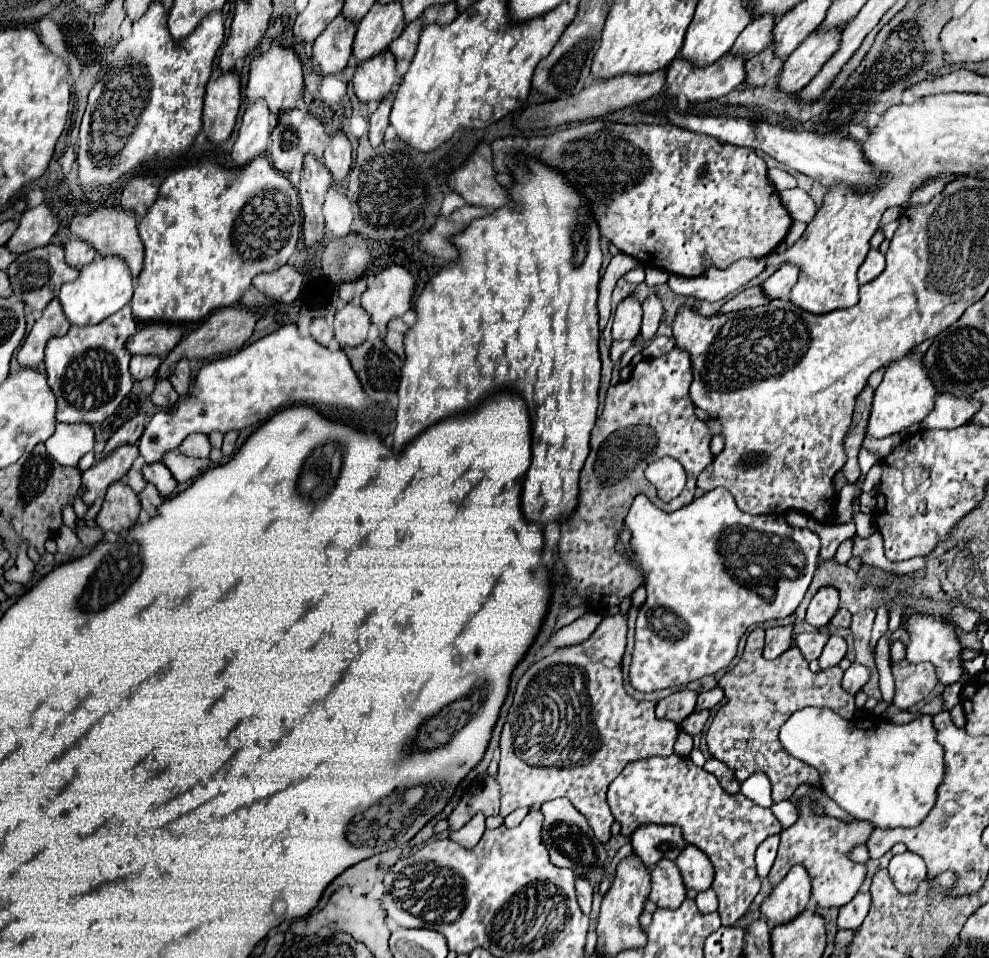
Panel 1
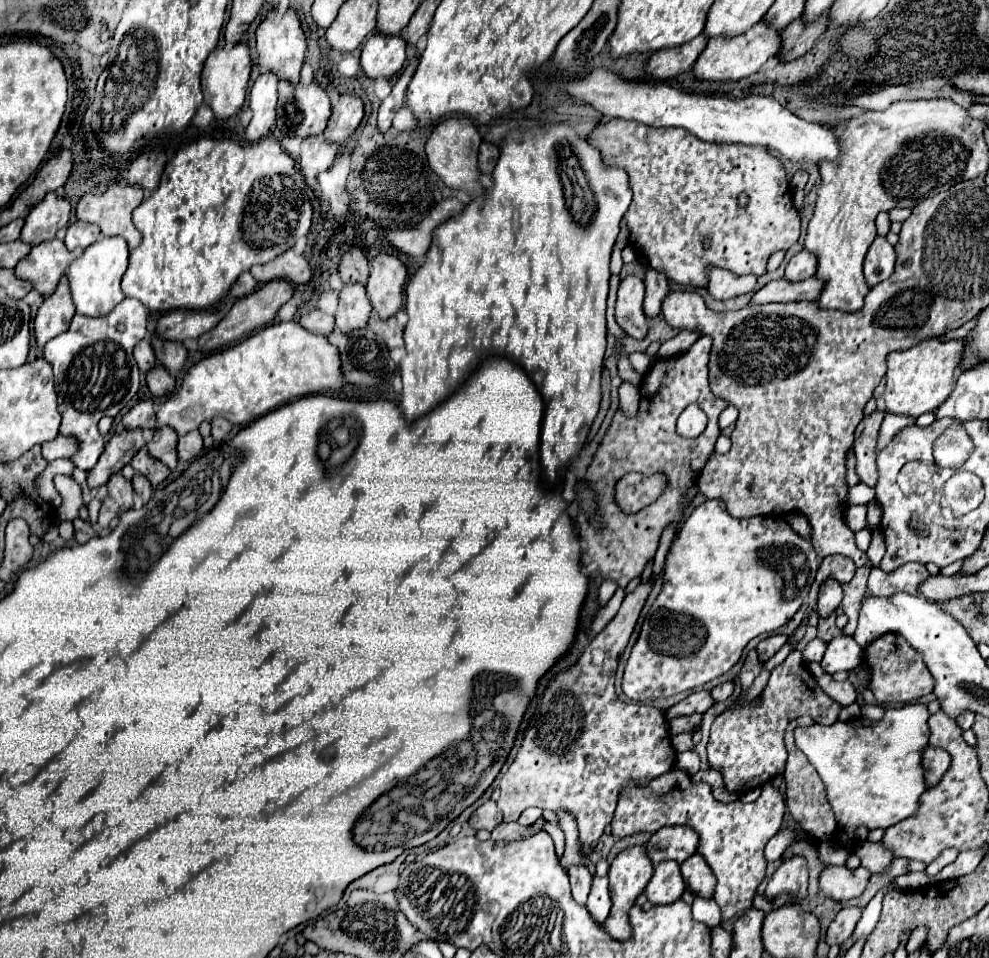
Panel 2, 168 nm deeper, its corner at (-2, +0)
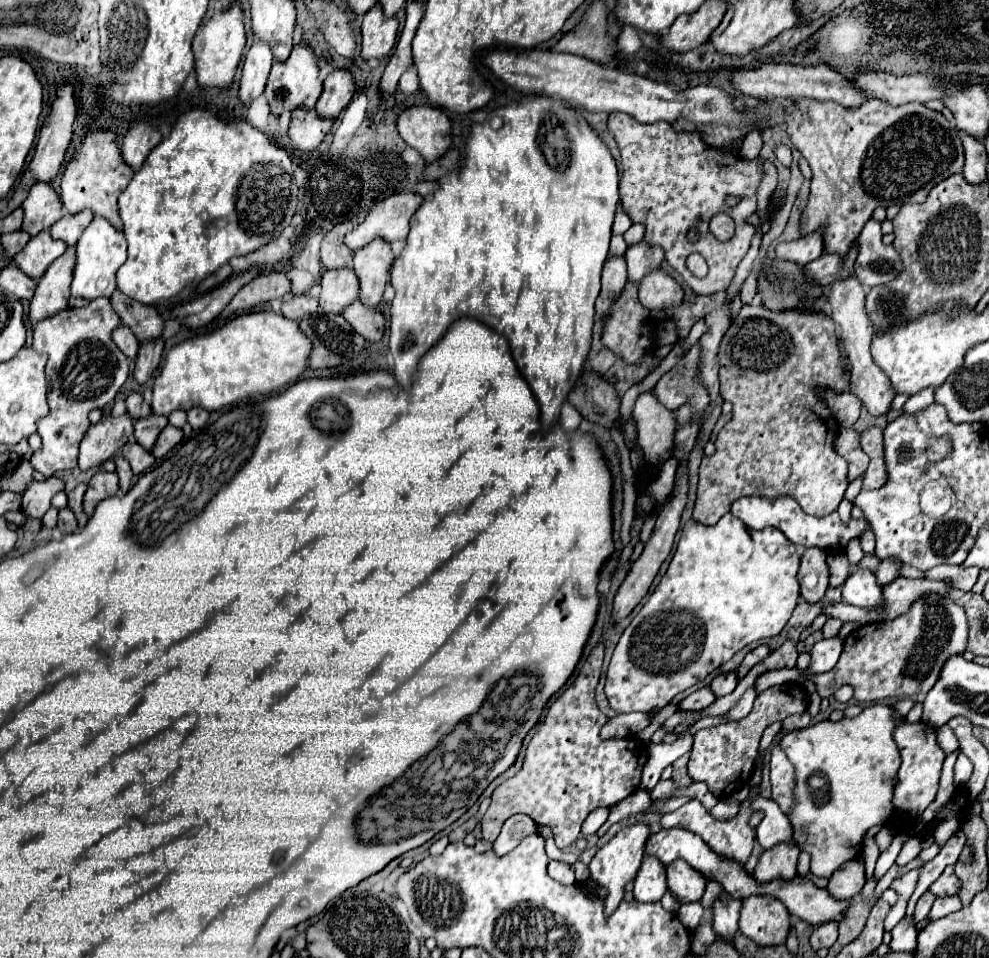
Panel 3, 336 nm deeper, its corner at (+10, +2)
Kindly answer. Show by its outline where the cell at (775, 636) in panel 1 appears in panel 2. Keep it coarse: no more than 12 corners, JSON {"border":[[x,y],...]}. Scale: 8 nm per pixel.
{"border":[[772,635],[758,643],[758,659],[764,663],[788,641]]}

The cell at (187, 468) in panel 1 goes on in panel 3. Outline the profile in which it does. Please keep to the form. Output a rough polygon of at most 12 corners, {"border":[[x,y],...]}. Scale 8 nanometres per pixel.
{"border":[[150,415],[134,423],[140,447],[152,451],[160,431],[168,425],[162,415]]}

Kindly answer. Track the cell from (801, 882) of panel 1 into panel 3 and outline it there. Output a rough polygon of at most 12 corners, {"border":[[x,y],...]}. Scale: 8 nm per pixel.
{"border":[[780,843],[764,851],[754,879],[796,877],[800,849],[794,843]]}

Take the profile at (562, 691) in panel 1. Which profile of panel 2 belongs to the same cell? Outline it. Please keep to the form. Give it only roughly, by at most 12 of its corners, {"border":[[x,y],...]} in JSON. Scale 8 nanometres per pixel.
{"border":[[652,581],[538,697],[506,823],[564,809],[588,847],[630,781],[674,767],[662,711],[614,673]]}

